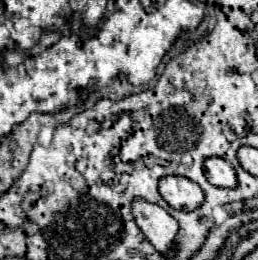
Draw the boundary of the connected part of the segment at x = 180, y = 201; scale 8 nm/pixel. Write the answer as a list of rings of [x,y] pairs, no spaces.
[[[177,175],[163,177],[159,183],[159,191],[163,199],[177,211],[193,211],[201,207],[205,201],[201,187],[189,181],[187,177],[177,177]]]

